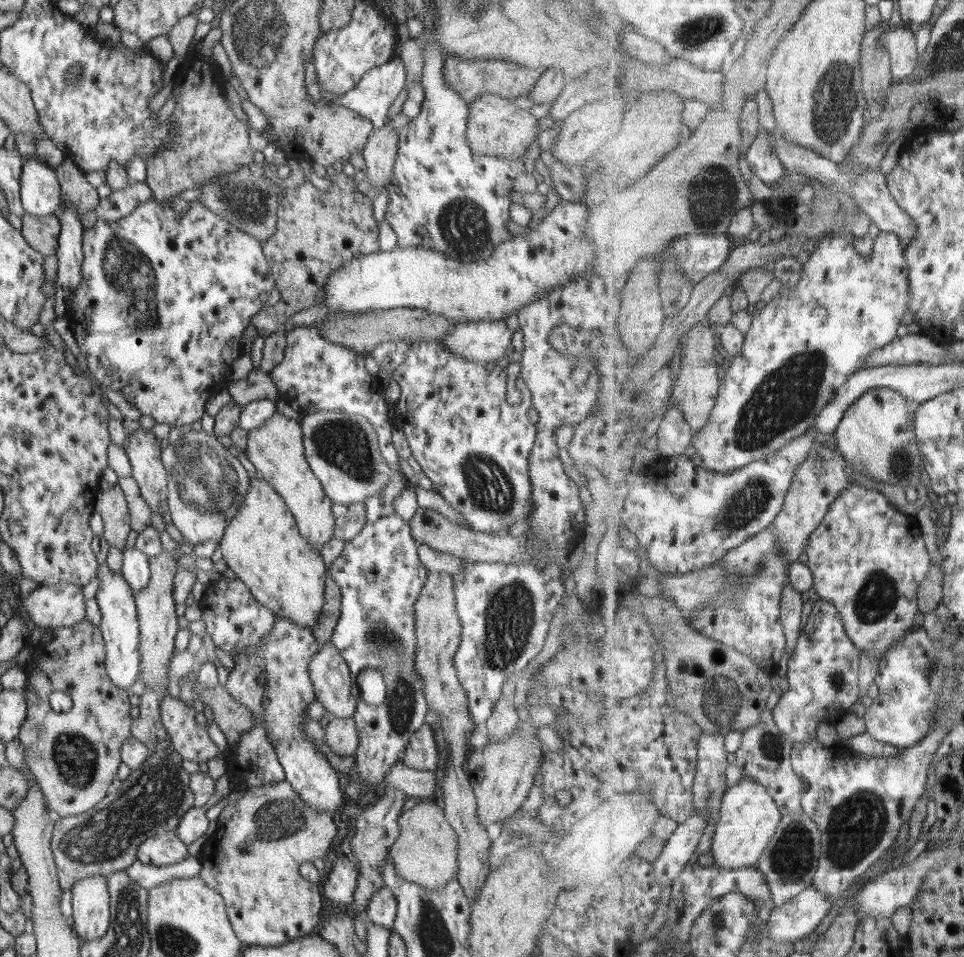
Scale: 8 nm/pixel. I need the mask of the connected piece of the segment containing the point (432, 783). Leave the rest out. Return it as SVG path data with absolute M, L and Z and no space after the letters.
M396 761L385 774L386 784L403 790L410 797L421 800L436 798L439 780L435 770L410 769L403 762Z

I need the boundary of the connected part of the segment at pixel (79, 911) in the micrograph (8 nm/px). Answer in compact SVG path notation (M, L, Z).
M97 875L72 887L73 930L86 941L102 938L111 927L107 877Z

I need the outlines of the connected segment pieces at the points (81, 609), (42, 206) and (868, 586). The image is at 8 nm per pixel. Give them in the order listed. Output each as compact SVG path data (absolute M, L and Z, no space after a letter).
M71 582L58 583L36 587L28 597L19 598L21 613L29 621L30 627L42 628L65 627L78 624L86 618L85 597L82 594L83 587Z
M35 158L22 165L20 198L26 213L46 217L61 206L61 186L55 169Z
M855 485L845 490L843 496L832 505L831 512L827 514L827 520L825 520L823 525L811 536L806 552L809 556L808 563L815 572L815 588L818 594L838 604L846 622L846 628L848 628L852 638L860 645L864 653L870 653L875 657L884 658L892 648L892 645L900 642L900 639L906 636L910 629L914 628L914 624L916 624L916 614L920 612L920 604L918 604L918 602L920 602L920 600L918 600L918 598L920 598L920 596L918 596L918 594L920 594L920 587L926 580L928 573L931 572L933 565L932 554L930 554L928 544L926 544L926 534L924 534L924 530L920 528L917 515L900 512L900 510L888 500L888 496L886 496L884 492L880 492L879 489L870 489Z

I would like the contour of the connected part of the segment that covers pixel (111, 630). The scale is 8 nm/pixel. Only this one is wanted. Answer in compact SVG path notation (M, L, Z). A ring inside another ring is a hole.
M107 564L99 565L97 577L99 588L96 592L96 602L102 613L99 629L105 646L105 669L109 679L121 690L131 693L131 686L139 678L139 624L136 612L133 590L126 582L123 574L114 573Z

